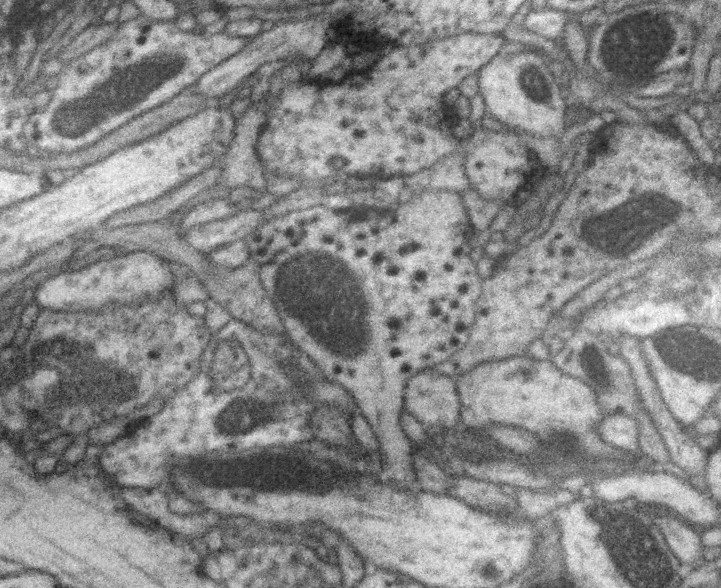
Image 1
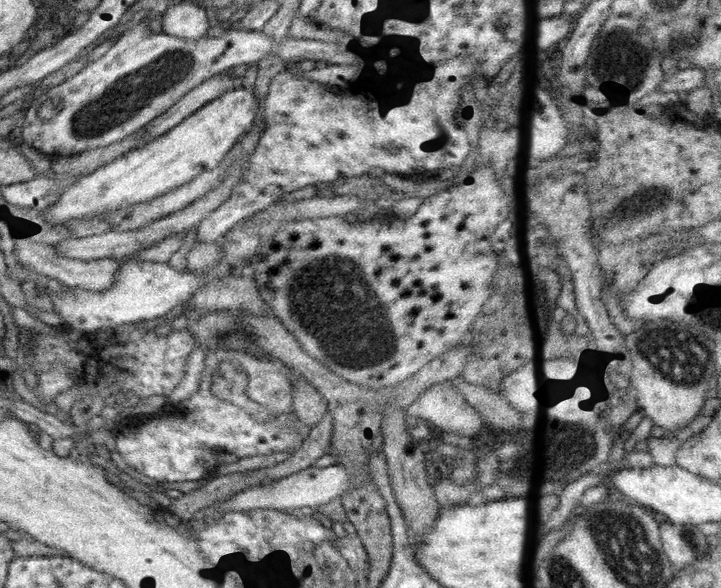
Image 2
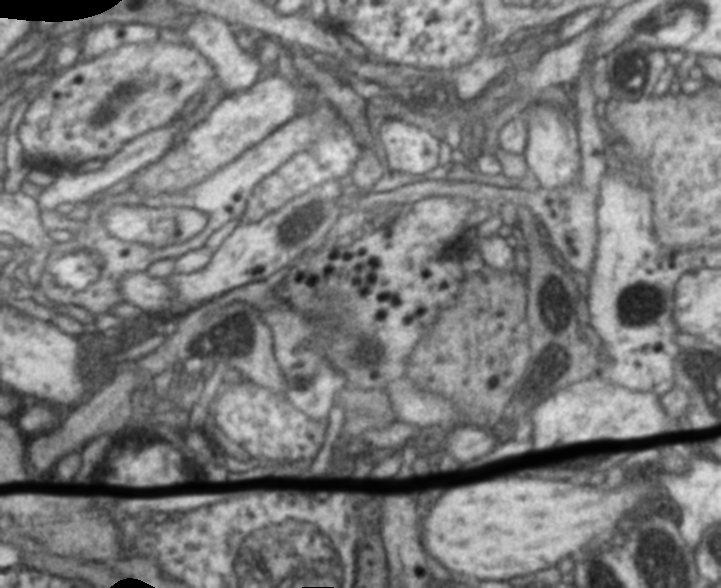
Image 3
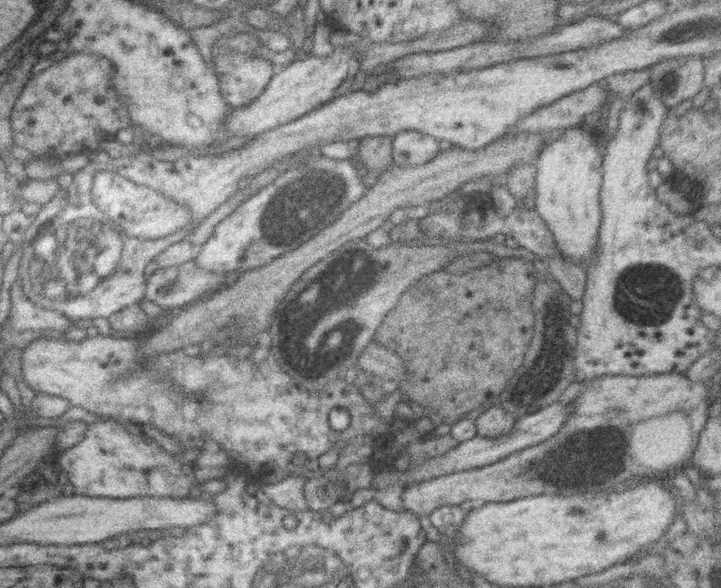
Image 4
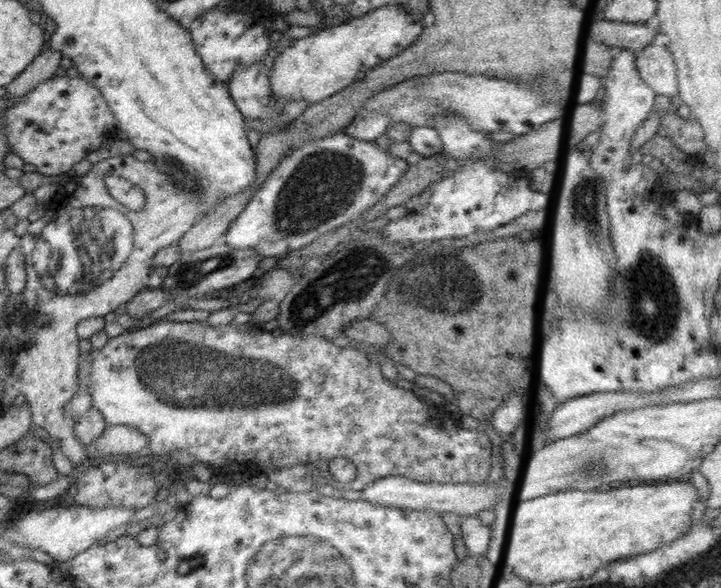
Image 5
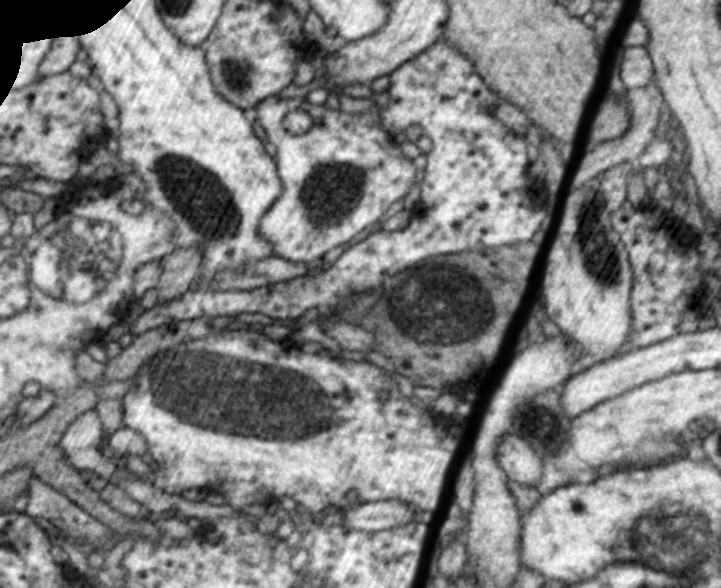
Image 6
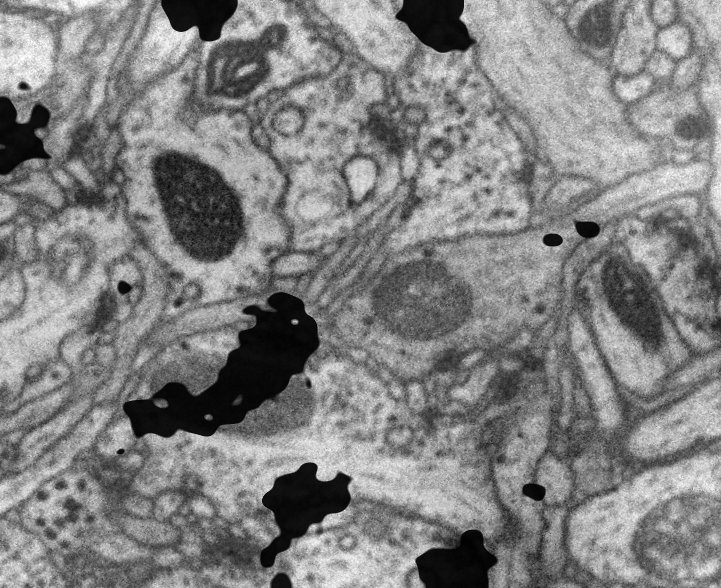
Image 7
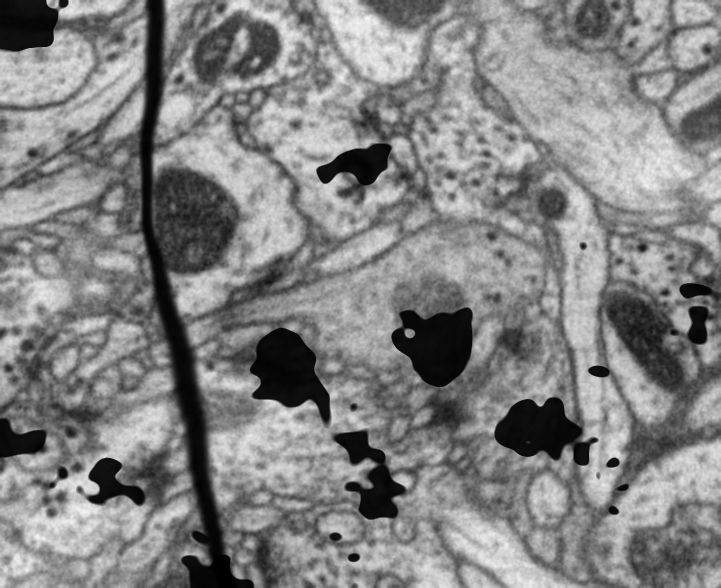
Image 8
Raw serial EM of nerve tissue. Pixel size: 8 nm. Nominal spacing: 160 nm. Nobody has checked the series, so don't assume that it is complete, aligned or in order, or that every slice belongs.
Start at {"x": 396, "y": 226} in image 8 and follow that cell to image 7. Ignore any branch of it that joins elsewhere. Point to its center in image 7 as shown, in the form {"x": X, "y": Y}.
{"x": 292, "y": 264}

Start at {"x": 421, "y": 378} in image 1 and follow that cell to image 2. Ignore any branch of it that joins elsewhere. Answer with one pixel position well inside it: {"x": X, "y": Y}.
{"x": 439, "y": 404}

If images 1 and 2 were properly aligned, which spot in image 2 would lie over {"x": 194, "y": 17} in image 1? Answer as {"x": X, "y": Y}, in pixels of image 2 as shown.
{"x": 196, "y": 20}

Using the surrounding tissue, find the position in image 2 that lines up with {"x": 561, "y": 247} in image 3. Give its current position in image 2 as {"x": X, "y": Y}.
{"x": 550, "y": 229}

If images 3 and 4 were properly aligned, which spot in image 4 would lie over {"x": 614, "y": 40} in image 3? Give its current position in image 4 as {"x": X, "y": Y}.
{"x": 651, "y": 45}

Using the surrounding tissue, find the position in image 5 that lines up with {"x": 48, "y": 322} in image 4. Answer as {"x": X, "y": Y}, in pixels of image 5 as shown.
{"x": 61, "y": 315}

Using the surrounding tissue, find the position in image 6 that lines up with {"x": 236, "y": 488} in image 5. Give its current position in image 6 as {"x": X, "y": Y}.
{"x": 253, "y": 504}

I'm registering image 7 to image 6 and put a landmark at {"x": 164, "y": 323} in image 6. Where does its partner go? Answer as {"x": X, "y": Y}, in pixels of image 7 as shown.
{"x": 154, "y": 320}

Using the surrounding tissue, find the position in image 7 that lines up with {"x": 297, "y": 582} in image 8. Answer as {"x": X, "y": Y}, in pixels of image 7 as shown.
{"x": 332, "y": 586}

